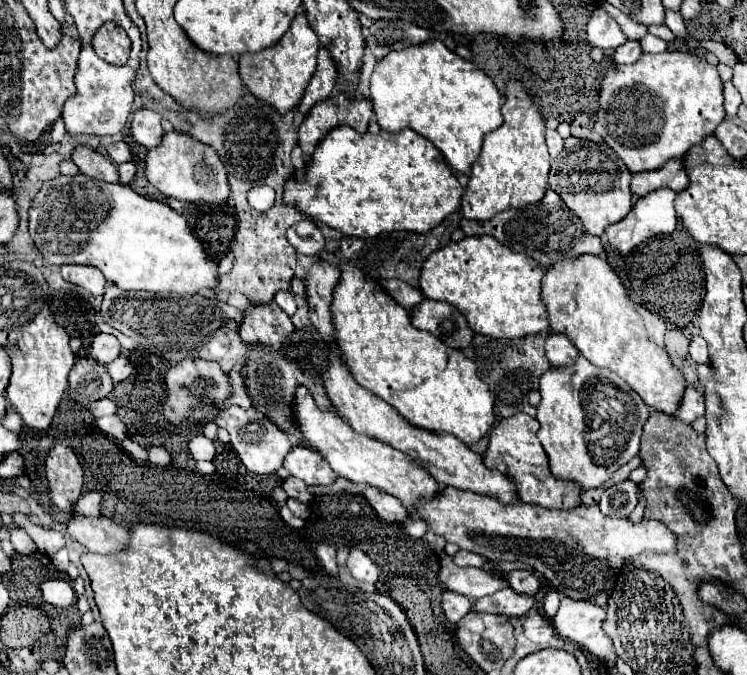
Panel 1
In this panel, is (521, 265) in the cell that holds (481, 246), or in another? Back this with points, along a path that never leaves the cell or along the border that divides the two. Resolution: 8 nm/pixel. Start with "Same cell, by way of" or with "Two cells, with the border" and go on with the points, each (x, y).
Same cell, by way of (494, 261)

